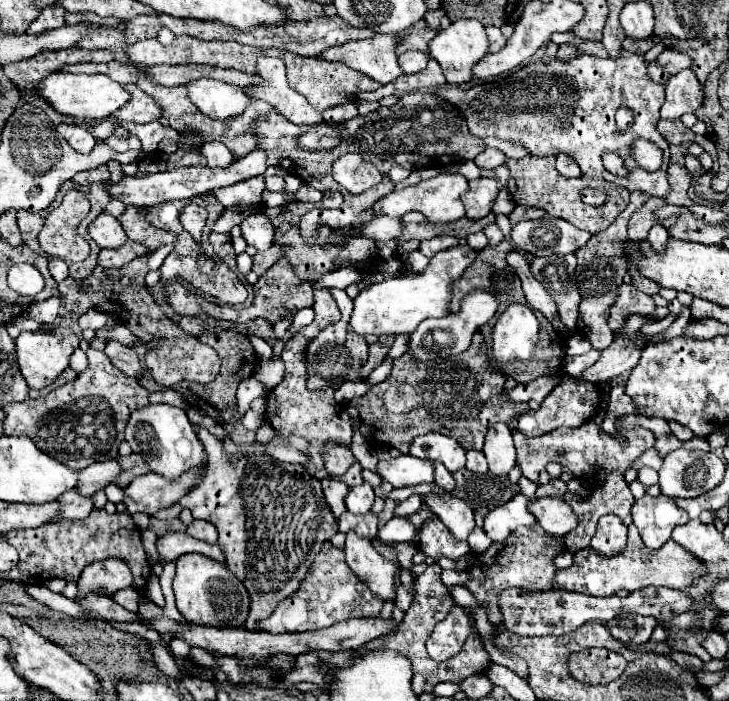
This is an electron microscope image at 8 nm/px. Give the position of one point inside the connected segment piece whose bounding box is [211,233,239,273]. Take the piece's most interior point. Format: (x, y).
(221, 243)

